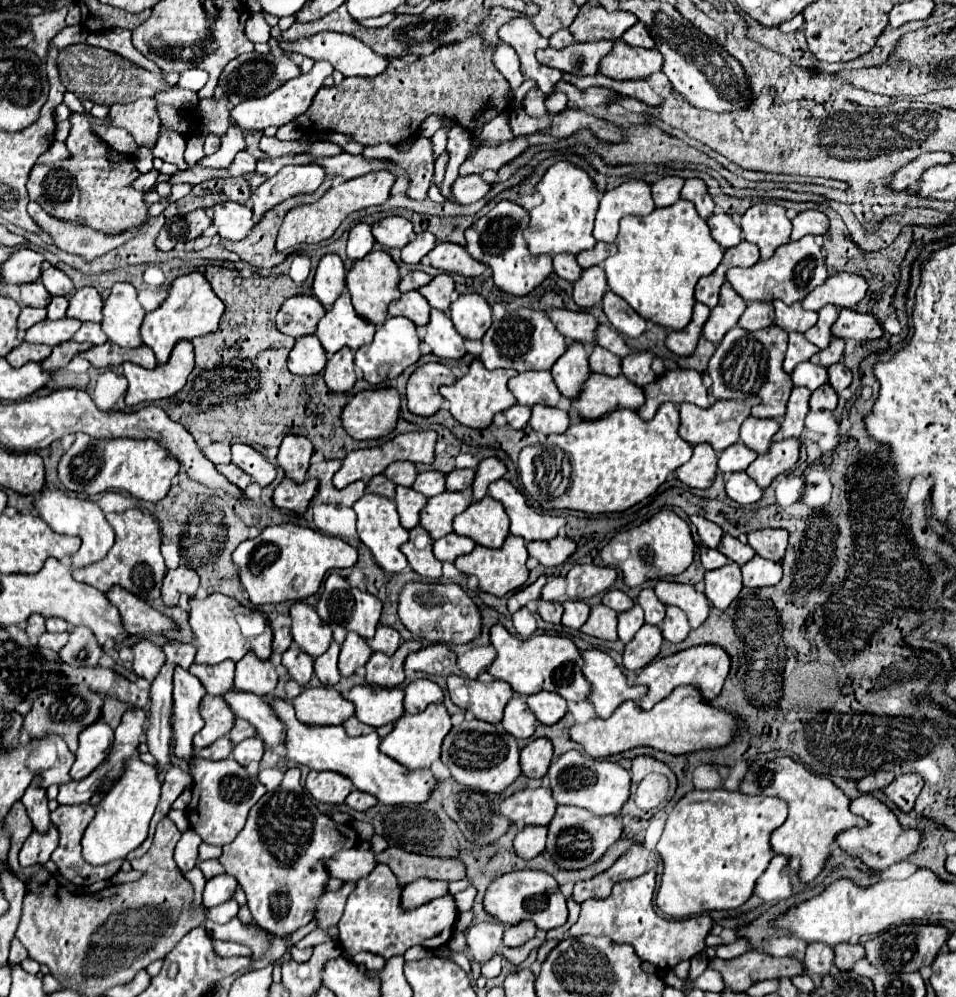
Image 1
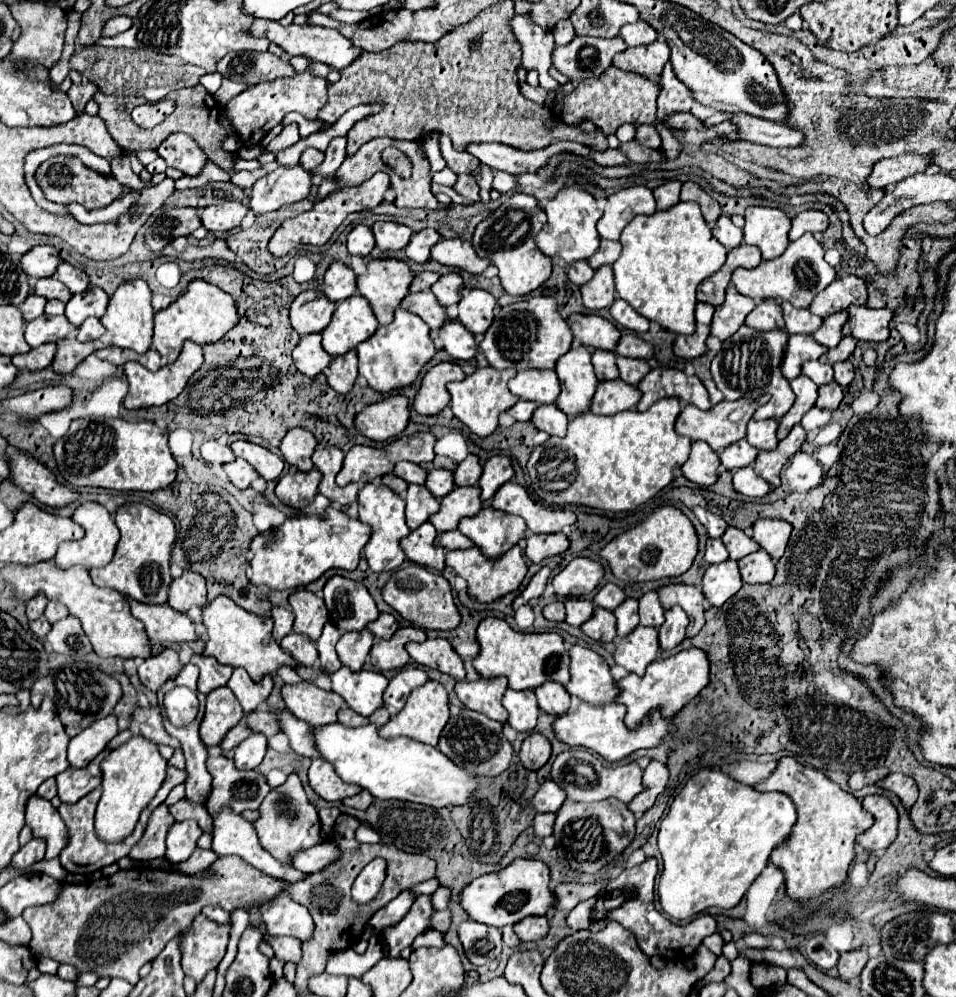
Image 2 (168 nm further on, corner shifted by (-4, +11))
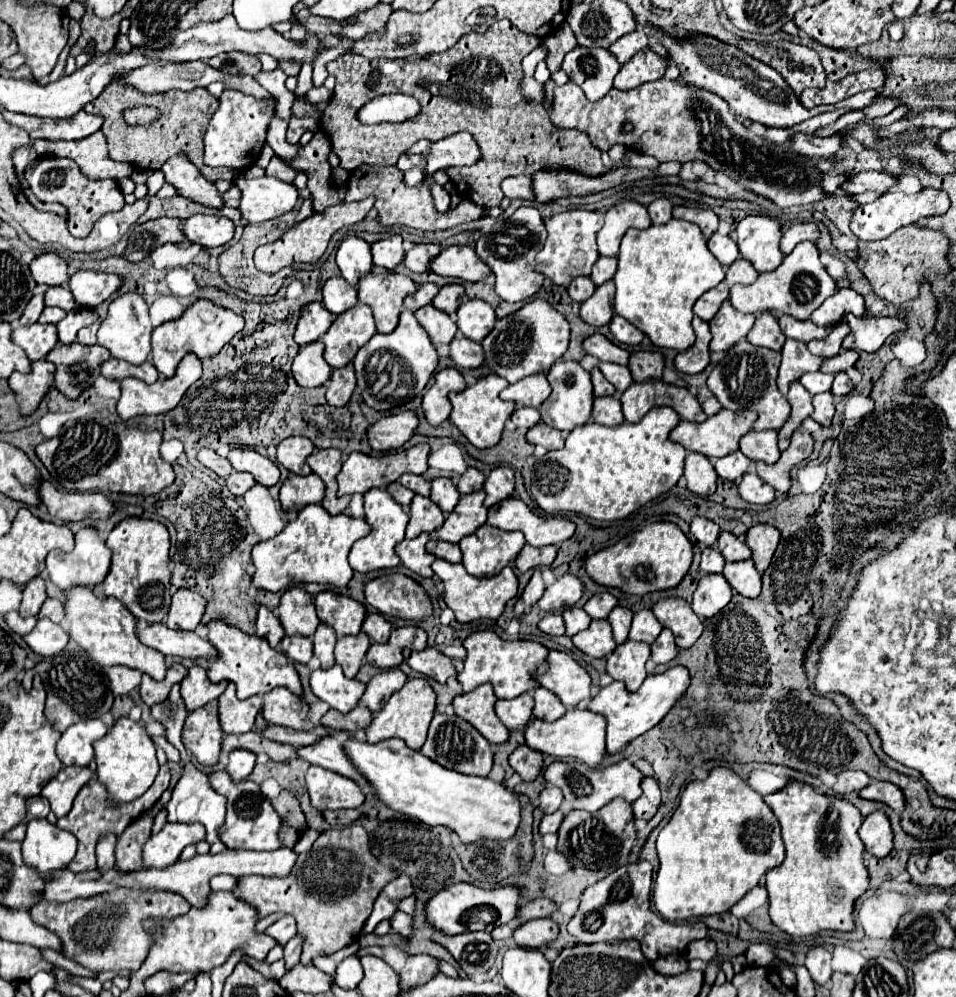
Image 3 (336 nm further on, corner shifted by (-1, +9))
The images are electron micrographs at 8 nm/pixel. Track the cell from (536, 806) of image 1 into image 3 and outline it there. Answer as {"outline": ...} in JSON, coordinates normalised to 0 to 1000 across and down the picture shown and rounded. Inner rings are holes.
{"outline":[[[573,788],[573,790],[567,792],[567,796],[565,796],[565,808],[563,808],[563,810],[565,810],[569,816],[582,814],[582,812],[586,810],[586,806],[588,806],[588,794],[586,794],[584,790]]]}

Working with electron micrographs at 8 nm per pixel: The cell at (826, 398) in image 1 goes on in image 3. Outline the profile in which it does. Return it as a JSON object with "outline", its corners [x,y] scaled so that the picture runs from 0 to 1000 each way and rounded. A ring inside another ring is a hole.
{"outline":[[[860,393],[860,395],[854,395],[849,403],[851,403],[849,421],[854,421],[860,427],[868,427],[872,417],[872,397],[868,393]]]}

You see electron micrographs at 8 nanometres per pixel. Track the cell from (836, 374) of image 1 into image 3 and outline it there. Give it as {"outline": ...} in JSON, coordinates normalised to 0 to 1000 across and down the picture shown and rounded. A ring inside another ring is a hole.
{"outline":[[[879,373],[879,375],[874,375],[874,379],[872,379],[872,385],[870,385],[870,395],[872,395],[872,399],[881,399],[881,397],[885,397],[885,395],[889,395],[889,391],[891,391],[893,387],[891,387],[891,383],[889,383],[889,379],[887,379],[887,375],[885,373]]]}

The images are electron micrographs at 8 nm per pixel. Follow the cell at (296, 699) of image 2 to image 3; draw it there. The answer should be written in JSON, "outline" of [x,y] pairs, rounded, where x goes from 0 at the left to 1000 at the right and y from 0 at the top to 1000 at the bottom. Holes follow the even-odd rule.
{"outline":[[[287,690],[285,694],[276,696],[274,718],[278,726],[299,728],[308,732],[324,732],[328,730],[328,726],[320,720],[320,716],[322,706],[299,690]]]}

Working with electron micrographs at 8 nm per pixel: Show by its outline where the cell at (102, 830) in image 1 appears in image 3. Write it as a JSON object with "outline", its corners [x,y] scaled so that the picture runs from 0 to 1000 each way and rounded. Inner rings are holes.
{"outline":[[[123,720],[117,730],[98,744],[98,762],[100,762],[100,776],[103,782],[111,788],[113,798],[119,806],[138,804],[140,800],[149,798],[165,776],[165,762],[163,762],[163,748],[153,736],[146,724],[136,720]]]}

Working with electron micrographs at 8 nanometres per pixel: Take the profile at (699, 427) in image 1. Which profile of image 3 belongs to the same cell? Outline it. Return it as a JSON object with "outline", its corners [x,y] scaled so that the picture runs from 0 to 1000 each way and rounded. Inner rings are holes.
{"outline":[[[753,411],[751,415],[743,417],[743,419],[741,419],[738,423],[734,423],[734,425],[726,425],[726,423],[713,421],[713,423],[701,433],[701,441],[713,445],[720,453],[730,453],[730,455],[736,455],[741,461],[749,461],[749,459],[755,459],[755,457],[766,455],[766,453],[772,451],[774,439],[787,431],[789,421],[791,421],[791,413],[785,413],[785,411],[774,413],[774,415],[768,415],[766,411]]]}

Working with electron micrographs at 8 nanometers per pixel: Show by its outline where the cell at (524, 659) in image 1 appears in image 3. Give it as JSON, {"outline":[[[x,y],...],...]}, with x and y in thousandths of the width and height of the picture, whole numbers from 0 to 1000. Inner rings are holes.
{"outline":[[[515,632],[496,634],[485,642],[487,650],[487,662],[485,672],[477,678],[477,682],[483,686],[485,694],[496,692],[496,688],[502,688],[506,684],[513,684],[517,688],[519,700],[540,700],[552,692],[563,690],[563,684],[559,682],[559,676],[571,674],[571,656],[573,650],[569,650],[563,644],[554,642],[525,642]]]}

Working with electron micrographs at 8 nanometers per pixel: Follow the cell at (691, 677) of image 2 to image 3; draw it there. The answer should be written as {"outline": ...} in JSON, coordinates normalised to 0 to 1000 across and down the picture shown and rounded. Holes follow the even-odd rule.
{"outline":[[[705,668],[692,676],[678,678],[667,694],[659,696],[651,684],[640,684],[638,688],[628,690],[628,694],[617,702],[615,710],[621,716],[630,716],[634,720],[634,756],[642,756],[651,752],[657,744],[672,738],[676,732],[684,730],[705,708],[705,704],[718,694],[722,688],[722,678],[715,668]]]}

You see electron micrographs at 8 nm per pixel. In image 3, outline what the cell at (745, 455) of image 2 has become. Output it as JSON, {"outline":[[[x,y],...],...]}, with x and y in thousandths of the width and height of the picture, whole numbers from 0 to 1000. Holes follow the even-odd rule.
{"outline":[[[772,451],[772,453],[766,453],[753,461],[747,463],[747,469],[751,473],[751,477],[755,481],[764,481],[764,483],[772,483],[785,469],[785,461]]]}

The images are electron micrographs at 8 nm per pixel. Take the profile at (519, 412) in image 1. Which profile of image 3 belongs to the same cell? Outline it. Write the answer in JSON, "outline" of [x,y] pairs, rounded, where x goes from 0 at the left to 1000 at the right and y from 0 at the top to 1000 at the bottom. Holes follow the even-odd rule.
{"outline":[[[540,409],[536,415],[536,423],[540,425],[542,433],[550,433],[565,423],[565,413],[561,409]]]}

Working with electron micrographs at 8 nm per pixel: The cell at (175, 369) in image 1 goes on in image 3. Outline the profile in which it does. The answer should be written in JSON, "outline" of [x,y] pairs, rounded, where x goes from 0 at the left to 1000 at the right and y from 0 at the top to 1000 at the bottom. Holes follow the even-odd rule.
{"outline":[[[199,355],[199,357],[195,357],[195,359],[186,365],[184,375],[182,375],[178,381],[165,381],[165,383],[161,383],[161,385],[153,385],[153,383],[149,383],[149,381],[144,381],[144,379],[130,379],[130,381],[126,383],[128,397],[126,397],[123,405],[121,405],[121,411],[123,411],[123,415],[126,415],[128,421],[136,421],[136,419],[149,417],[149,415],[172,415],[172,413],[178,413],[178,411],[182,411],[182,409],[186,407],[186,403],[190,401],[192,393],[195,393],[209,377],[211,377],[211,365],[209,365],[209,361],[207,361],[203,355]]]}

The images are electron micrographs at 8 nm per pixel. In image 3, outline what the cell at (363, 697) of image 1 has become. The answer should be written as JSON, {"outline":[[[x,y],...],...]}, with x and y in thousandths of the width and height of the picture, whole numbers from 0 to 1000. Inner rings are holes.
{"outline":[[[354,666],[341,672],[333,670],[324,676],[324,692],[328,698],[343,704],[345,710],[354,714],[366,714],[374,706],[381,690],[383,688],[374,682],[364,682]]]}

